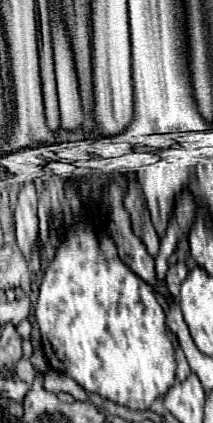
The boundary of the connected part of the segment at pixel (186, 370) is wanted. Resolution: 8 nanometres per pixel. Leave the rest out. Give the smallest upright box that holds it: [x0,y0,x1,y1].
[177,349,191,381]

